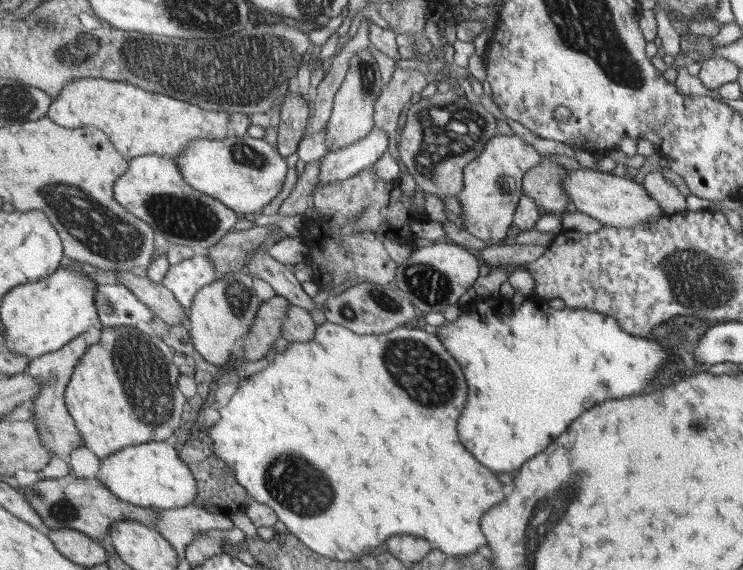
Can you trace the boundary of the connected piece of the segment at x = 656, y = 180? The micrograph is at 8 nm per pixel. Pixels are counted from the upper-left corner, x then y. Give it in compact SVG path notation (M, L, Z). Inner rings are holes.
M650 172L646 174L642 186L648 194L658 201L659 207L666 214L686 211L686 197L682 189L673 185L660 172Z

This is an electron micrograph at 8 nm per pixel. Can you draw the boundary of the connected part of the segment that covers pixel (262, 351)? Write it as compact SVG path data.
M278 295L259 305L249 337L242 340L245 362L263 363L264 358L273 353L272 346L281 336L282 325L286 321L286 313L291 305L290 301Z

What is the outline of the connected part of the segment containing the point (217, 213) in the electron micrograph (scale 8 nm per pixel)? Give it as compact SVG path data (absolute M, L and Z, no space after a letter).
M144 155L129 159L129 168L115 182L115 199L134 216L144 220L152 228L158 228L158 234L166 238L167 243L191 247L196 251L206 250L218 245L238 222L238 213L214 197L208 198L183 179L183 174L174 159L160 155Z

